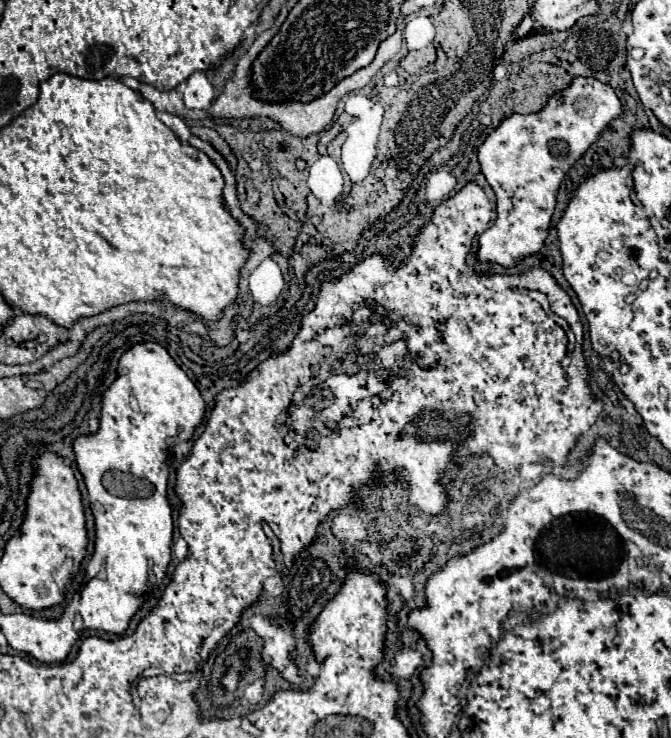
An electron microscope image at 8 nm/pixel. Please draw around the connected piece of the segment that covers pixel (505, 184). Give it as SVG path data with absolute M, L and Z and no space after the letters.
M576 78L570 88L554 94L544 110L540 110L538 114L512 114L510 118L502 120L502 124L484 140L478 150L482 174L486 176L488 184L496 194L496 220L492 228L484 230L478 238L478 264L492 262L500 264L502 268L512 268L522 258L536 254L544 246L560 182L564 180L566 172L576 164L576 160L580 160L580 156L600 138L602 130L620 114L622 102L608 84L598 82L596 78Z

